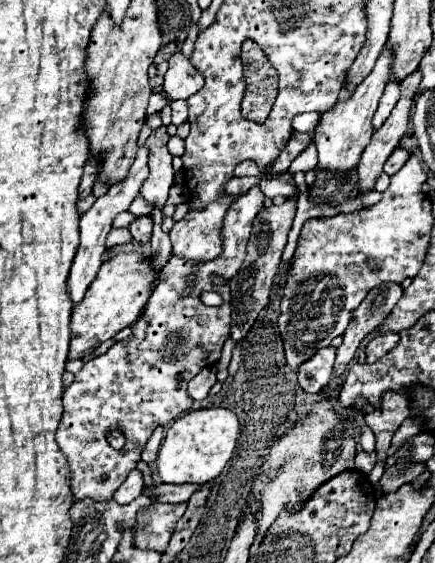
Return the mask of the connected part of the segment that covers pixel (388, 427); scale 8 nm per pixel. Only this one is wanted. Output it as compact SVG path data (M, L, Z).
M385 392L381 398L381 406L365 416L367 426L373 430L373 434L377 438L375 452L379 456L379 462L369 474L369 480L373 486L377 486L381 476L383 476L383 470L385 470L383 462L387 458L387 450L391 446L393 434L403 424L403 420L407 420L409 416L411 416L411 412L409 412L407 396L403 396L399 392Z

